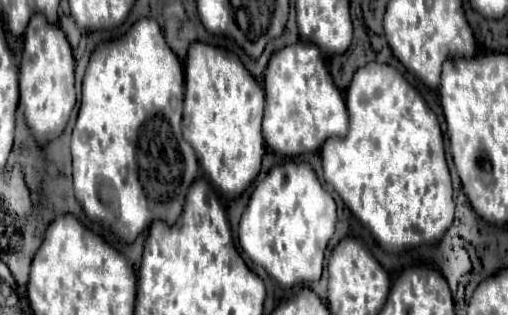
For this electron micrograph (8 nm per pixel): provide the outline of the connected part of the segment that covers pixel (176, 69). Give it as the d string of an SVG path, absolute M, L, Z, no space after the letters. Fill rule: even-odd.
M154 18L138 20L122 38L98 44L90 56L82 84L82 104L72 132L74 194L90 220L110 224L124 242L134 242L156 218L174 224L178 212L182 212L186 192L196 180L198 160L194 148L182 138L182 96L182 62L166 44Z

